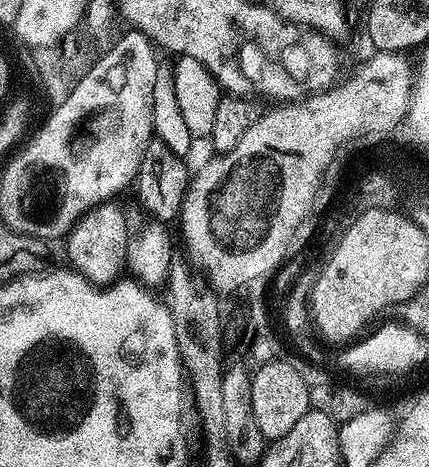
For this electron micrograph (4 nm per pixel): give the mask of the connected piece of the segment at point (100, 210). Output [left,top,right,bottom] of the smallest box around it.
[64,202,129,286]

